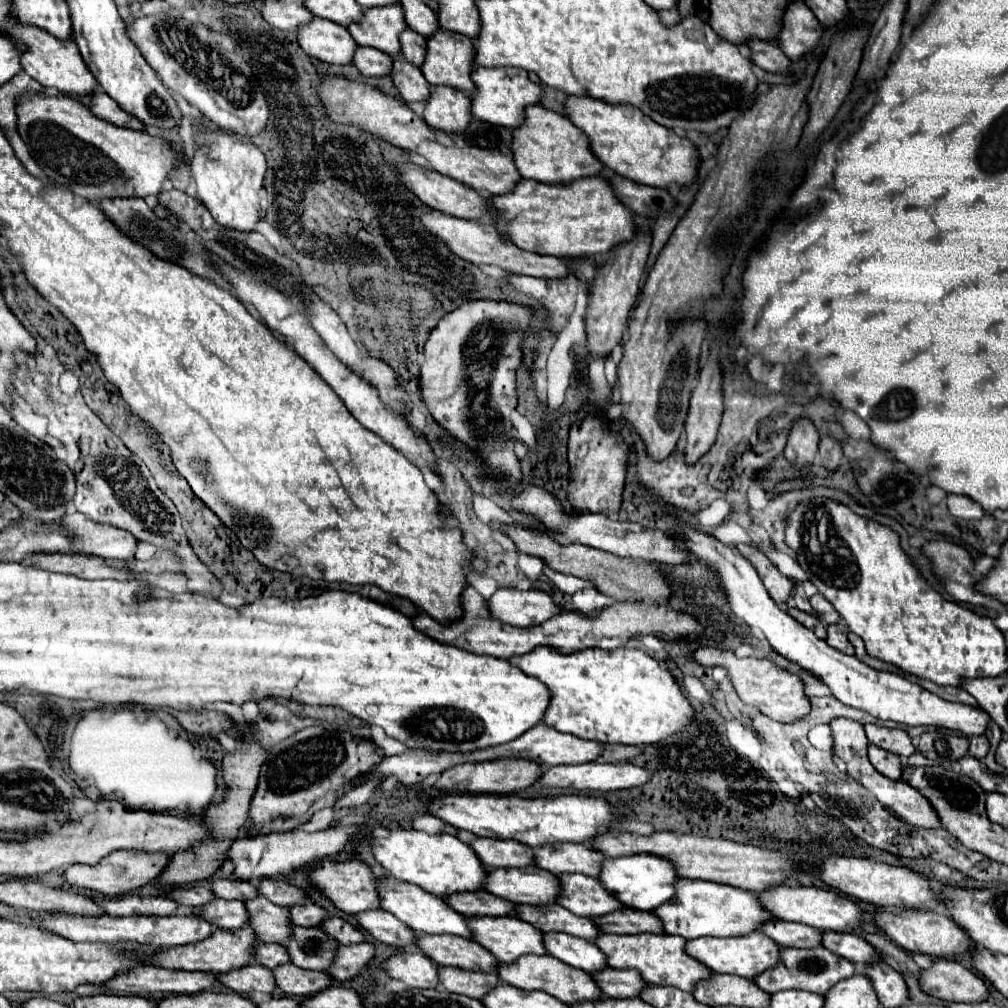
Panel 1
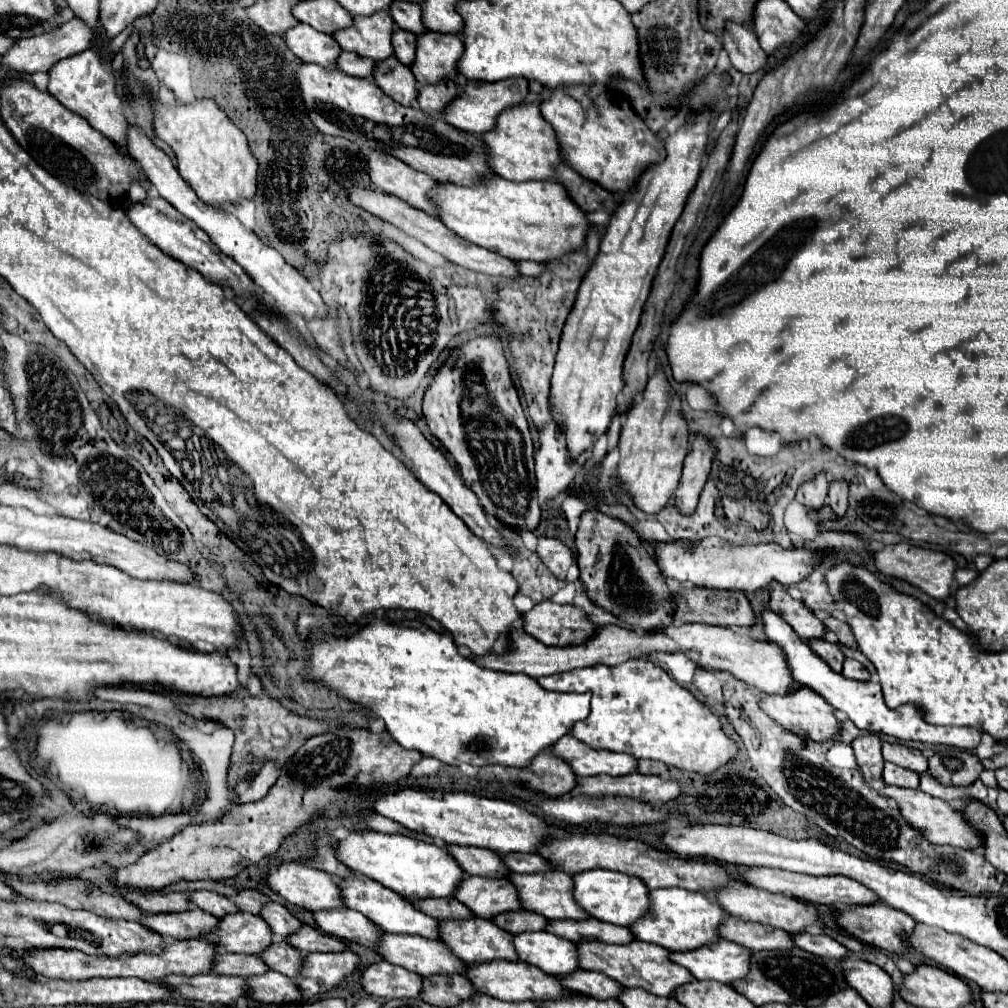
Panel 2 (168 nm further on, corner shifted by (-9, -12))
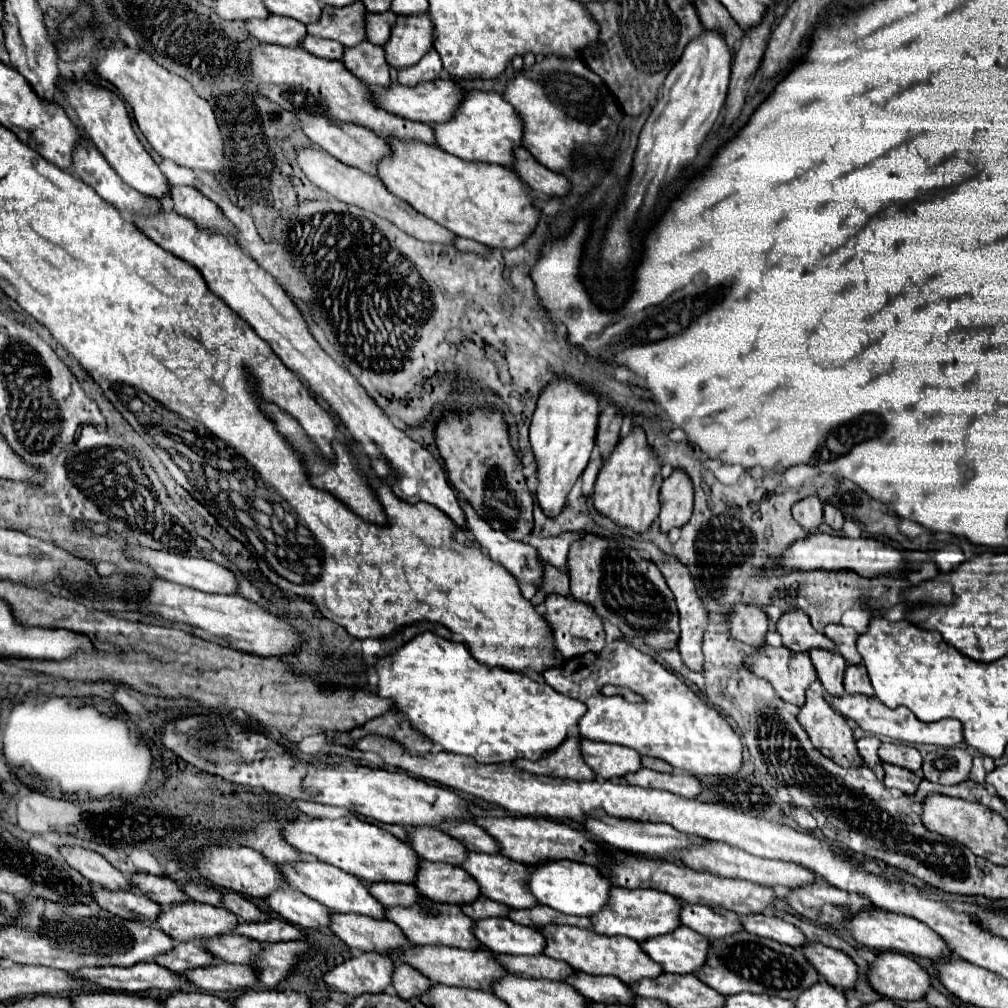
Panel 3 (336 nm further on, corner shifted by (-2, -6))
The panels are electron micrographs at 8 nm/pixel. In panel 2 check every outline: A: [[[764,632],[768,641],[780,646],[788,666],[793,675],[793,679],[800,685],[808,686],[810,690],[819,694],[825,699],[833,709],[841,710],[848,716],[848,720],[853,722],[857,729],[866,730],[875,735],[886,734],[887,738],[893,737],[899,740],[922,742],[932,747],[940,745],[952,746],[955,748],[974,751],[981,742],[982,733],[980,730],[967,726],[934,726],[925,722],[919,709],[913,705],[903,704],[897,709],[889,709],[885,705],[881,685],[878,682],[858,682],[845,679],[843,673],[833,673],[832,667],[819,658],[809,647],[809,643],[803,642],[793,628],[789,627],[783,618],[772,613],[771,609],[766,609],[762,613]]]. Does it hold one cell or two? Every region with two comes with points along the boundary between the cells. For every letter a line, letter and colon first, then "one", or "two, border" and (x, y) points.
A: one

